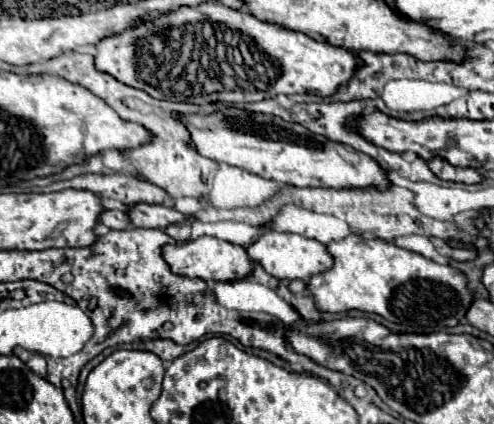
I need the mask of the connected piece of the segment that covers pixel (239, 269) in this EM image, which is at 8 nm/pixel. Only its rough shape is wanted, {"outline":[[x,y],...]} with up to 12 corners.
{"outline":[[213,236],[165,244],[173,274],[233,282],[251,274],[241,246]]}

